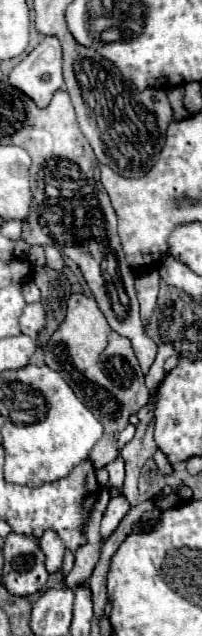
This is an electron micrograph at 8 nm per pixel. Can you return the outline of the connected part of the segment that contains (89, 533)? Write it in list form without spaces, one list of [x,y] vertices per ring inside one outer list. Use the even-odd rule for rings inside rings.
[[[95,503],[93,511],[89,513],[87,523],[83,525],[85,543],[79,545],[79,549],[75,551],[75,567],[65,579],[67,589],[79,587],[79,583],[87,583],[99,561],[99,551],[103,543],[103,539],[99,539],[99,523],[101,523],[103,511],[105,511],[105,503]]]

